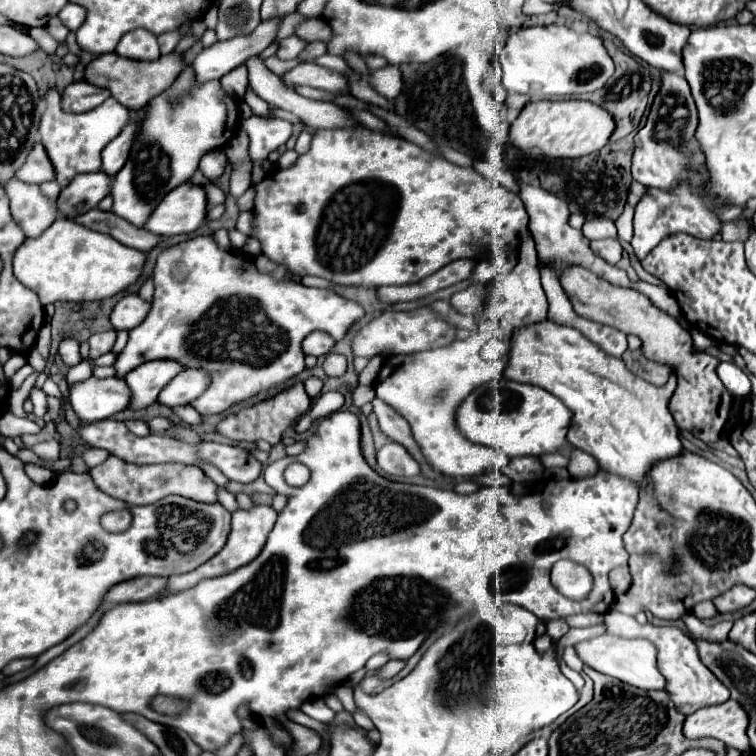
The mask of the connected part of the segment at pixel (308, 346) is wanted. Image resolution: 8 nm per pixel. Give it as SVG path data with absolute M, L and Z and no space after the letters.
M312 332L306 336L306 340L302 342L304 354L312 354L312 356L326 356L330 354L332 346L334 346L334 338L330 334L324 332Z

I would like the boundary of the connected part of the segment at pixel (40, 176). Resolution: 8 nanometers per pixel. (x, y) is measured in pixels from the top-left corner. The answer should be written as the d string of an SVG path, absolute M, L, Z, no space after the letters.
M38 142L34 144L32 152L28 154L28 160L26 160L26 166L22 166L18 170L18 178L22 182L50 182L54 180L54 168L52 168L52 162L46 154L46 148Z

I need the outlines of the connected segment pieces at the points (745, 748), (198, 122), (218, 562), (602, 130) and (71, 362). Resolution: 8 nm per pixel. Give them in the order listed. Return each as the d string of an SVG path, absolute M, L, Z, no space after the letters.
M726 700L718 706L706 706L686 716L684 736L690 740L696 738L716 738L726 746L740 750L742 754L750 752L746 736L748 716L736 700Z
M184 66L184 70L178 74L174 84L158 94L146 108L144 116L140 118L140 130L132 142L130 156L124 164L124 168L114 176L114 186L112 186L112 198L114 206L112 212L118 214L120 218L128 220L134 226L144 226L152 210L158 206L158 202L176 186L188 182L192 174L198 168L198 162L204 154L226 146L228 140L236 134L240 124L240 108L238 100L230 94L224 92L220 82L202 82L202 86L194 86L194 68Z
M254 504L250 510L236 510L232 514L232 532L228 536L226 546L214 558L210 558L206 564L198 566L196 570L188 572L188 574L180 574L180 576L170 576L168 582L166 582L164 594L174 594L174 592L180 592L180 590L192 588L194 584L198 584L204 578L214 578L214 576L220 576L220 574L228 574L228 572L248 564L248 562L252 562L252 558L256 558L258 552L262 550L262 546L266 542L266 536L274 528L274 524L276 524L276 510L272 506Z
M540 100L528 102L520 116L510 124L510 142L526 154L540 154L550 158L580 158L604 148L612 132L612 116L592 102Z
M66 338L66 340L60 344L58 354L62 356L62 362L64 362L68 368L72 368L72 366L76 366L78 362L82 362L82 356L80 356L80 352L78 352L78 342L76 342L76 340Z

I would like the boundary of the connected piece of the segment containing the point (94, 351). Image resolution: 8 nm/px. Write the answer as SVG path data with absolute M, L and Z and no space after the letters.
M116 330L98 332L98 334L90 336L90 340L88 340L88 344L90 344L90 360L96 360L100 354L110 352L114 342L116 342Z

